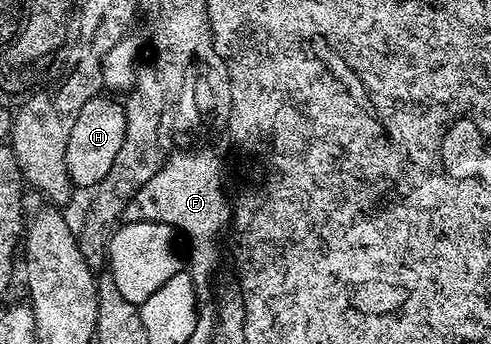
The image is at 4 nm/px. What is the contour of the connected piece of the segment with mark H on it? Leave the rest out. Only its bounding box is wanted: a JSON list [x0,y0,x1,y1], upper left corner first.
[65,97,125,188]

